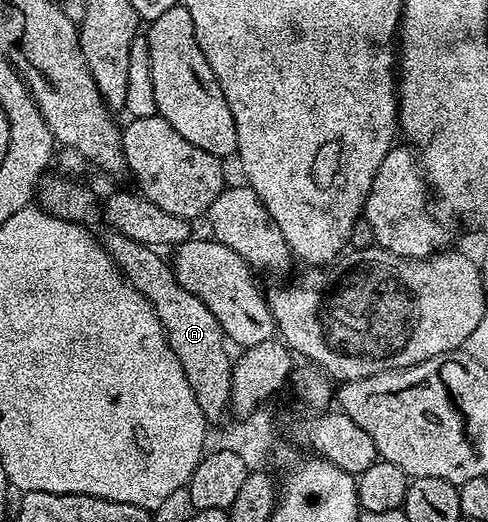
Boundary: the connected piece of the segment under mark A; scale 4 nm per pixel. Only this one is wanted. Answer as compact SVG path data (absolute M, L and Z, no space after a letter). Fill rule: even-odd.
M109 231L107 235L108 237L103 237L102 243L104 249L108 251L108 257L116 263L120 273L126 277L129 284L136 287L138 294L142 294L142 298L146 298L146 302L150 302L150 306L156 312L162 330L168 339L170 350L174 350L174 358L178 358L178 362L186 374L186 382L190 382L190 390L194 390L194 398L198 398L198 406L202 406L202 414L208 419L209 425L216 426L216 424L222 423L224 415L226 417L229 415L232 403L230 382L232 381L234 356L233 353L228 353L230 344L218 318L214 318L214 314L210 314L210 310L206 310L206 306L202 306L202 302L198 302L198 298L194 298L194 294L190 294L190 290L181 286L178 278L174 278L171 263L165 257L163 260L156 253L159 251L155 247L142 242L134 242L134 238L126 238L120 232Z

